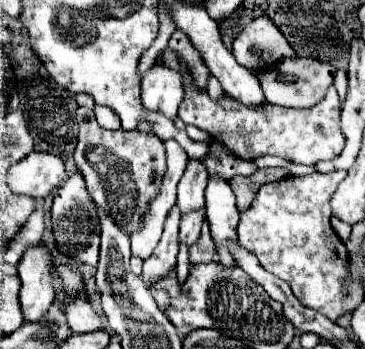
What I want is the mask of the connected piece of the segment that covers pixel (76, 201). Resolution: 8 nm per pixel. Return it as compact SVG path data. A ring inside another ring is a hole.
M74 172L64 182L64 186L58 188L58 194L56 194L54 206L52 206L52 228L54 228L58 248L64 254L68 254L84 264L90 264L90 266L98 264L98 248L100 248L98 214L96 214L96 204L90 198L90 194L86 190L86 182L80 172Z

